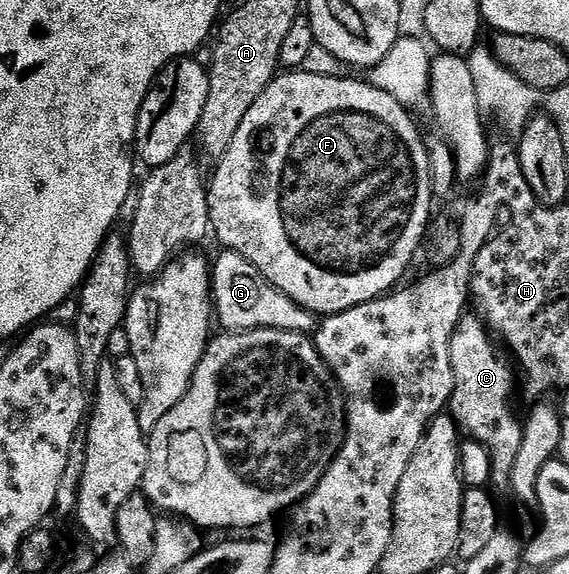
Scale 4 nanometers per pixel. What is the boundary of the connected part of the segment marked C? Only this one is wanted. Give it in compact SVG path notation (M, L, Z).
M477 316L469 317L462 317L461 325L451 336L453 395L449 398L447 410L468 437L481 442L489 450L493 461L492 485L505 488L511 480L511 468L519 451L522 431L522 423L519 418L517 422L509 403L513 390L515 394L515 366L510 355L499 349L484 321Z

